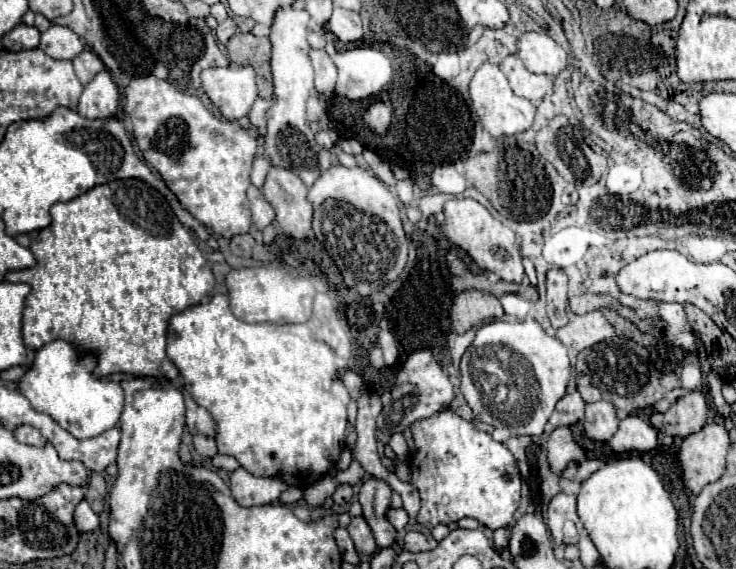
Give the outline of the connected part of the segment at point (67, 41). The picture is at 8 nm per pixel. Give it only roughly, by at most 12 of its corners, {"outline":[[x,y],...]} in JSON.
{"outline":[[53,24],[39,48],[55,60],[73,60],[85,44],[71,28]]}

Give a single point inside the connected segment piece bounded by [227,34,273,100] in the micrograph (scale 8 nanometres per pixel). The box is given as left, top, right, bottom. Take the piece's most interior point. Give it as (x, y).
(246, 49)

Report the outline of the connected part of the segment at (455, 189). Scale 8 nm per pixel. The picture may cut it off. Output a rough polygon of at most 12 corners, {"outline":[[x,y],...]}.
{"outline":[[453,164],[437,166],[431,184],[443,194],[461,194],[465,176]]}

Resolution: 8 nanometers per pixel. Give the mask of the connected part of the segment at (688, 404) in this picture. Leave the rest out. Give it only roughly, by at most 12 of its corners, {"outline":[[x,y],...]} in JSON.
{"outline":[[687,392],[665,412],[665,432],[683,438],[701,430],[707,400]]}

